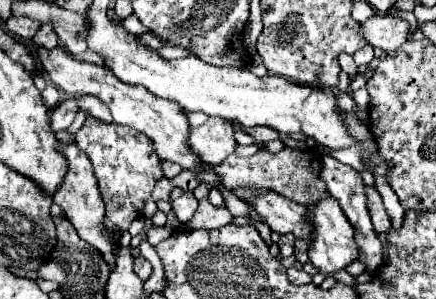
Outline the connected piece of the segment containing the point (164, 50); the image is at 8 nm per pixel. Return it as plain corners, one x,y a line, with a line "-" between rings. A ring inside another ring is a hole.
166,45
159,49
158,53
161,57
167,60
190,56
190,52
186,51
186,49
182,49
182,47
178,46
169,45

